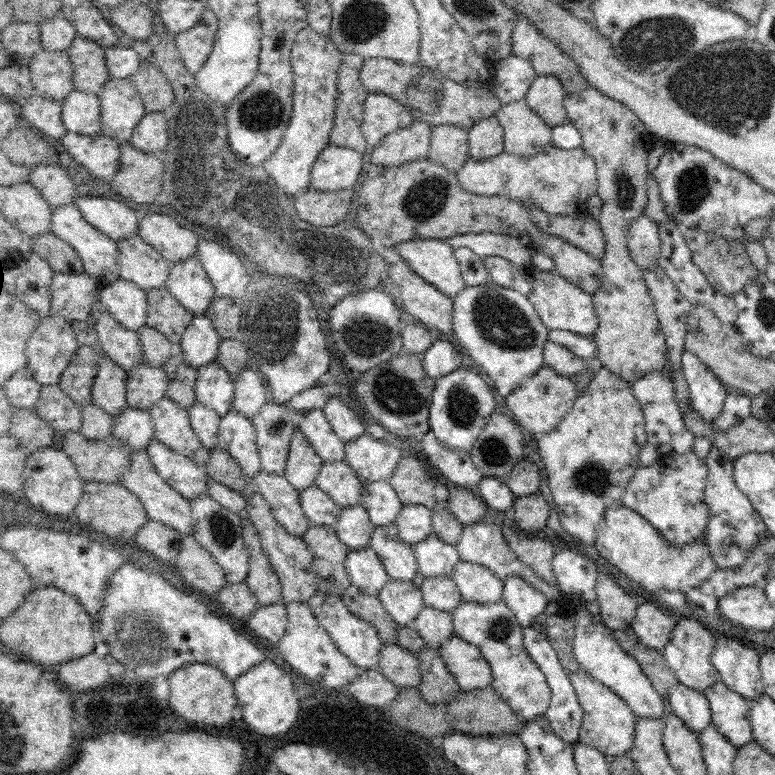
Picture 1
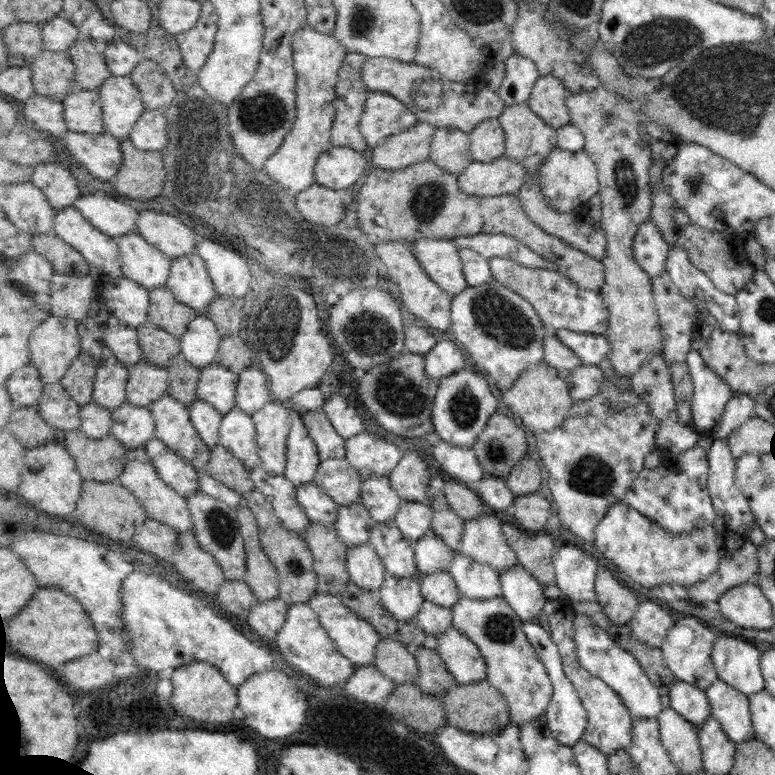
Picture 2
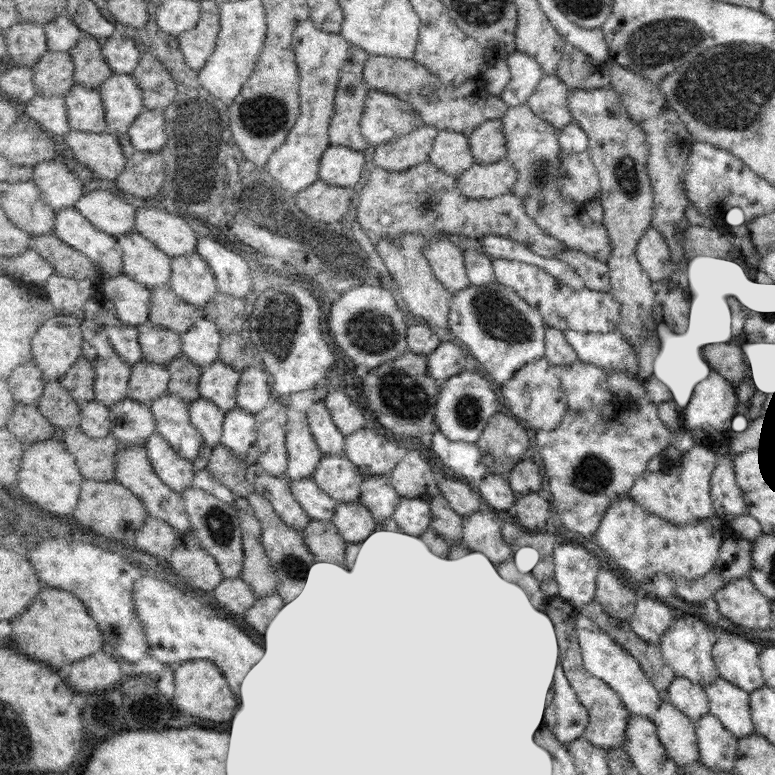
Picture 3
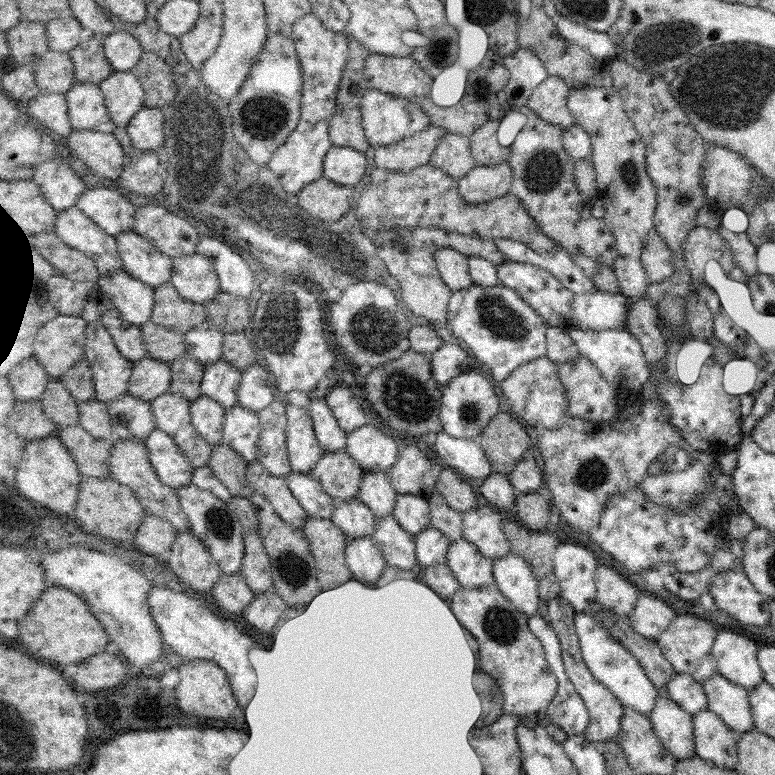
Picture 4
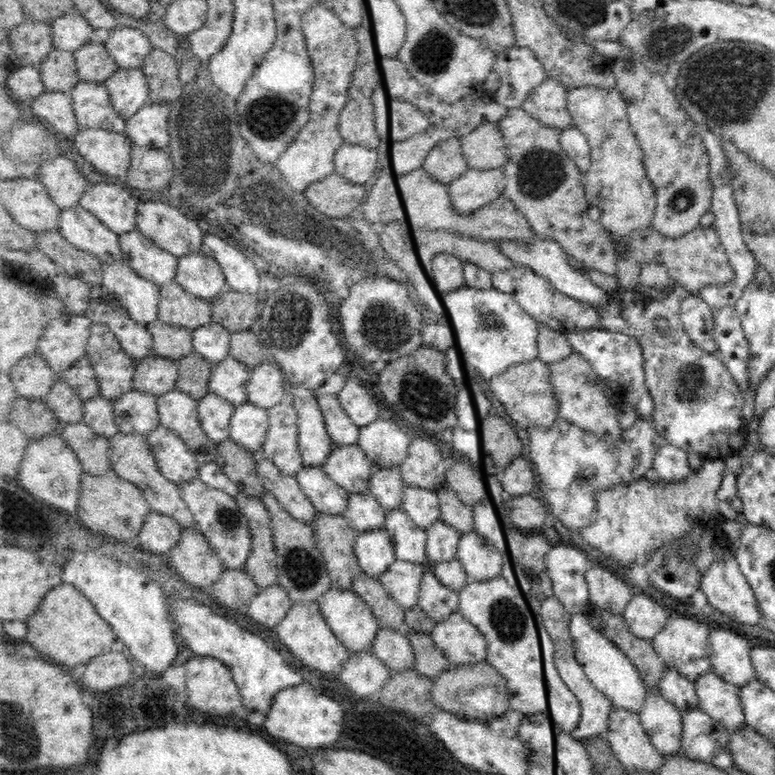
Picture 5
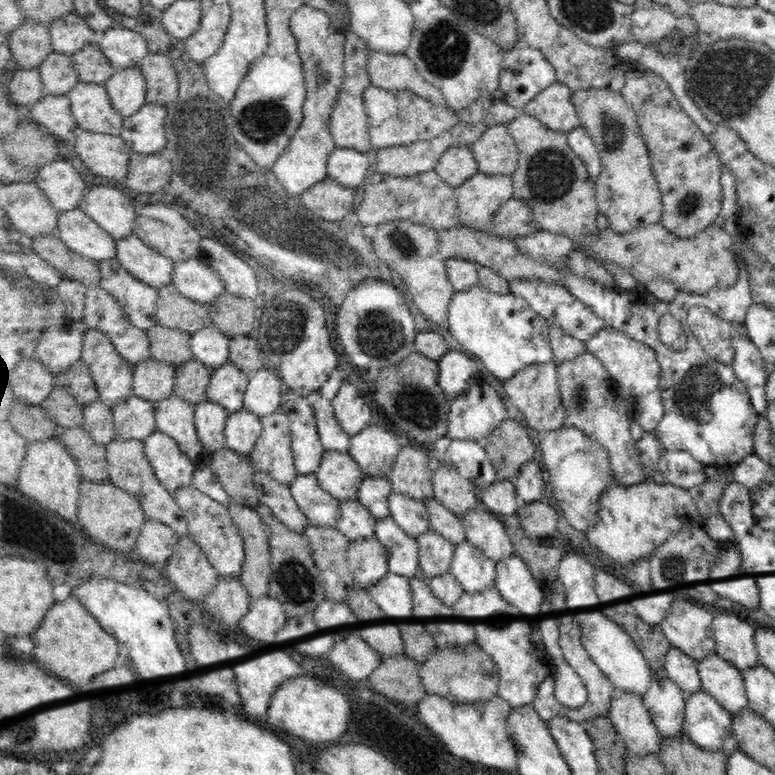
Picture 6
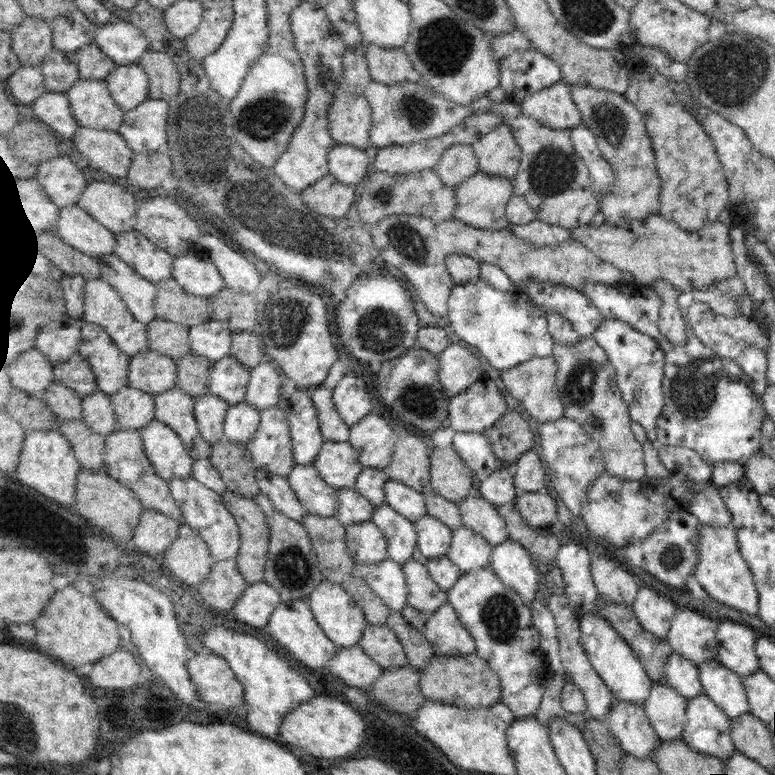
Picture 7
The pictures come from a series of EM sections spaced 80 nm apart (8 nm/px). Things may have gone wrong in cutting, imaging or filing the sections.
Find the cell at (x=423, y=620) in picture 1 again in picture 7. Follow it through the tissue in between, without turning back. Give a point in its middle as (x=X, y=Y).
(x=426, y=594)

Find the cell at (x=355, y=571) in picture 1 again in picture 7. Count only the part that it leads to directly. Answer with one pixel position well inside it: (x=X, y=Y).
(x=367, y=543)

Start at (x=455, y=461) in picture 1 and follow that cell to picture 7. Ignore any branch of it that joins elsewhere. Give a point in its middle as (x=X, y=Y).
(x=477, y=452)

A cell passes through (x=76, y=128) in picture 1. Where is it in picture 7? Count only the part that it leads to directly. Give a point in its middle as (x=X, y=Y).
(x=92, y=101)

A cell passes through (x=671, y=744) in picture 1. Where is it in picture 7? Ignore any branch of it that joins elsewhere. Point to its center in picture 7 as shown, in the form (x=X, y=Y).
(x=667, y=709)

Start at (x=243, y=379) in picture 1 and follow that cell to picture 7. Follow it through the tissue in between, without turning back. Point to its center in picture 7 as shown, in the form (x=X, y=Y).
(x=265, y=392)

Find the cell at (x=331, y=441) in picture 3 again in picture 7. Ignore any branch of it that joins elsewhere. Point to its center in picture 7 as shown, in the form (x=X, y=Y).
(x=332, y=426)

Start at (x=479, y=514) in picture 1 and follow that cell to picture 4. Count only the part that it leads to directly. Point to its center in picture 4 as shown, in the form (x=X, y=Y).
(x=462, y=497)

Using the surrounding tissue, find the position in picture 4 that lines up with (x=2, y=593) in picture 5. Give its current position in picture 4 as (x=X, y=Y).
(x=0, y=594)

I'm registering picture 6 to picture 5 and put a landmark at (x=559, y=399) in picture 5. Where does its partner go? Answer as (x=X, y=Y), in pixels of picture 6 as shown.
(x=569, y=404)

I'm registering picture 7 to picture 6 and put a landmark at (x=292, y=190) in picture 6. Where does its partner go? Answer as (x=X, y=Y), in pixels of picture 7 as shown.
(x=291, y=188)

